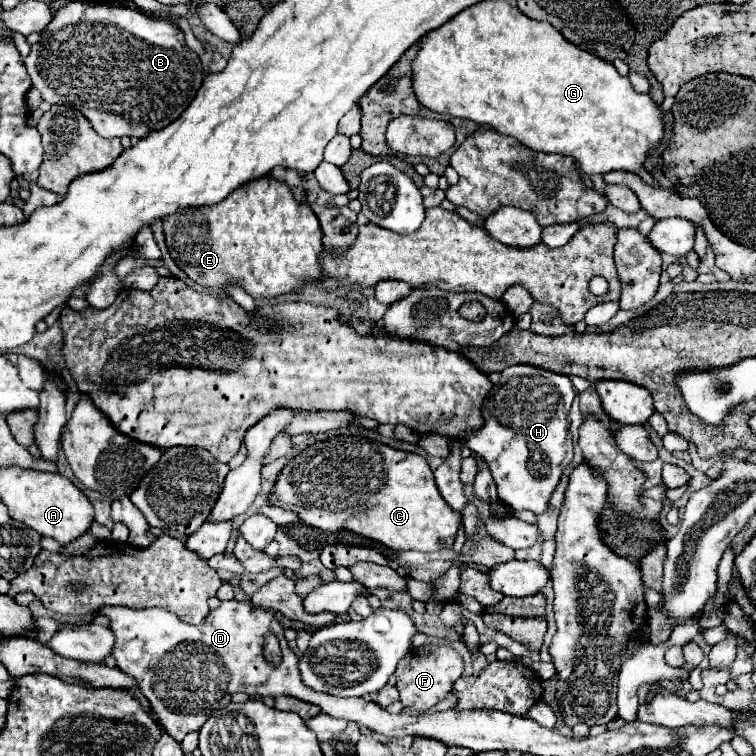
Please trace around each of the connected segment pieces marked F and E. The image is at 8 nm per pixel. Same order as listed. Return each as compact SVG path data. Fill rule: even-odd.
M432 644L430 648L430 654L408 654L398 666L396 666L396 688L400 692L400 702L412 710L412 712L426 712L430 710L434 704L438 704L440 700L444 700L454 682L460 678L464 670L464 662L462 662L462 656L450 648L450 646L442 646L442 644Z
M274 178L248 182L240 190L234 190L220 204L184 208L176 214L170 214L168 218L164 218L164 234L172 258L186 272L186 276L196 284L216 292L226 292L228 286L236 284L246 290L254 300L266 300L302 290L304 286L314 284L322 278L318 258L324 248L318 218L306 204L298 204L294 200L290 188L284 182Z

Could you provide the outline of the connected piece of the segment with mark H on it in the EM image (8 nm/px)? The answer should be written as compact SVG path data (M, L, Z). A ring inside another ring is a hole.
M514 364L502 370L500 382L484 398L482 416L486 422L478 432L468 434L468 438L464 438L464 444L488 462L494 482L498 486L498 498L504 504L508 504L512 510L516 512L530 510L534 514L542 514L548 510L552 492L556 490L562 470L566 466L568 440L570 440L568 412L572 400L574 400L574 390L566 374L556 374L528 364Z

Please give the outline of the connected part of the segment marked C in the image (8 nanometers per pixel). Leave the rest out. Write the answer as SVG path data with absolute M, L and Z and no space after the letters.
M336 436L306 448L280 472L274 492L270 496L270 504L294 510L300 516L304 524L300 522L300 526L288 526L288 534L300 544L304 544L304 528L312 528L312 532L314 528L328 532L338 532L346 528L360 536L372 538L392 550L438 552L454 544L462 526L462 514L456 514L456 510L452 510L448 502L444 502L440 490L436 488L433 472L422 456L394 450L382 442L362 436Z

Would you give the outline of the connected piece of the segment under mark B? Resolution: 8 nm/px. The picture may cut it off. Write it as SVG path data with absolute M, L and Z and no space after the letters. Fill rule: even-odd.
M70 2L58 8L24 64L34 88L40 90L46 102L80 110L102 138L144 138L152 130L166 128L190 106L204 80L198 54L186 46L184 32L174 22L152 18L134 8L106 4L88 6Z

